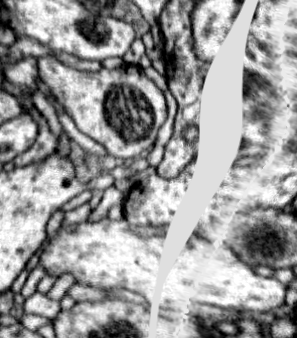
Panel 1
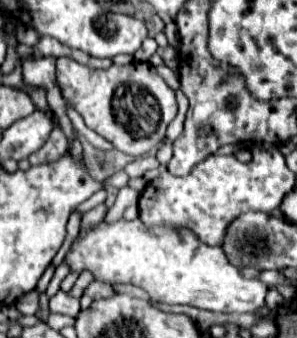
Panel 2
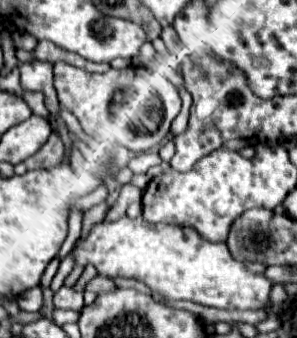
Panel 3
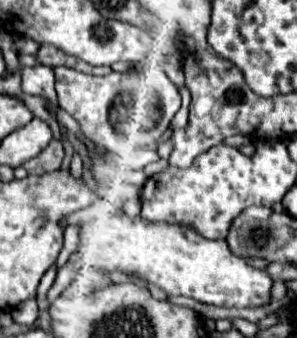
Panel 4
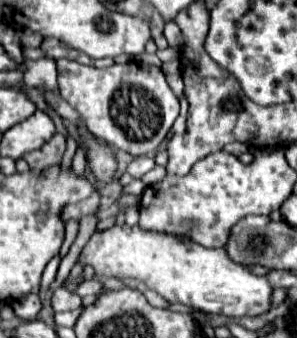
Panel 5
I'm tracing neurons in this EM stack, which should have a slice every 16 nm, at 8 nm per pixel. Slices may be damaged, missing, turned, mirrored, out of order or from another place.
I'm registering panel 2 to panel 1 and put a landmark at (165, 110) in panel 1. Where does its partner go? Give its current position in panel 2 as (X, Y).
(174, 107)

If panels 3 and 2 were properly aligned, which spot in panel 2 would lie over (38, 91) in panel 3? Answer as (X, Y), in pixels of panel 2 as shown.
(41, 87)

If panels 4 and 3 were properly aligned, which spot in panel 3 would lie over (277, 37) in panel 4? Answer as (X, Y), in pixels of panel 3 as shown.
(278, 40)

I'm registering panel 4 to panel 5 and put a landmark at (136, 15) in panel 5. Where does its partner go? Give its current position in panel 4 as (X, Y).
(134, 23)

